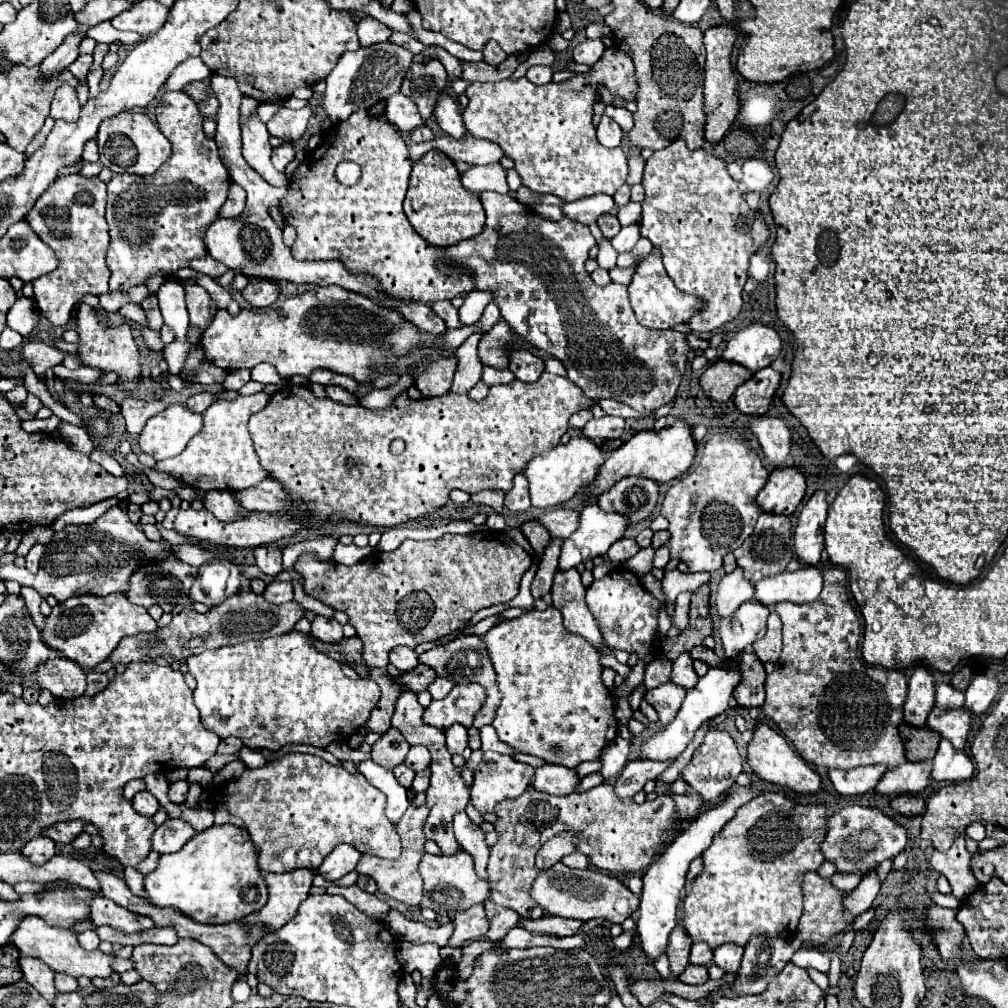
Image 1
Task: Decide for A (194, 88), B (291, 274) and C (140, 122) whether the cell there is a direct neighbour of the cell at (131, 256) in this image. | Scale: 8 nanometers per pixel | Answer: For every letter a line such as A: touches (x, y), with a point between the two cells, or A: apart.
A: touches (189, 96)
B: touches (221, 160)
C: touches (160, 165)

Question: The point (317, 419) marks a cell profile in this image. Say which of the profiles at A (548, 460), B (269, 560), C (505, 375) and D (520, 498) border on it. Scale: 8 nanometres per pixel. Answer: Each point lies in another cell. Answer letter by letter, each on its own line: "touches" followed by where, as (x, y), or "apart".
A: touches (539, 454)
B: touches (263, 545)
C: touches (503, 384)
D: touches (513, 480)

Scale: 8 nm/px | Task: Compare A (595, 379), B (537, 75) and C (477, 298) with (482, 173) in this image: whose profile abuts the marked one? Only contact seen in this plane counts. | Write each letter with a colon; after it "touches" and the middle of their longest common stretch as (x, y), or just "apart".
A: touches (494, 192)
B: apart
C: apart

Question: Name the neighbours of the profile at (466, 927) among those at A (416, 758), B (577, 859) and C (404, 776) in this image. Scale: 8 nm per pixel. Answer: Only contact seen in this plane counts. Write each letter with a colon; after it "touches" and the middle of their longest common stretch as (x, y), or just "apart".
A: apart
B: apart
C: apart

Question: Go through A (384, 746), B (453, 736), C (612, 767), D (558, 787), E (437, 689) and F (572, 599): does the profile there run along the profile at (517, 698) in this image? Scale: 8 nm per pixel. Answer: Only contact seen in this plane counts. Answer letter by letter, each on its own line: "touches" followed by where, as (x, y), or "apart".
A: apart
B: apart
C: touches (606, 746)
D: touches (561, 765)
E: apart
F: touches (573, 632)

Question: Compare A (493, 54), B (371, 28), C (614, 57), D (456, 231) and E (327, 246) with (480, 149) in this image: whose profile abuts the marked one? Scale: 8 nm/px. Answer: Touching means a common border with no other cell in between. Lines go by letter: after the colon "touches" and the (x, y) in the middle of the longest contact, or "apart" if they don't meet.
A: apart
B: apart
C: touches (488, 140)
D: touches (438, 150)
E: touches (408, 154)

